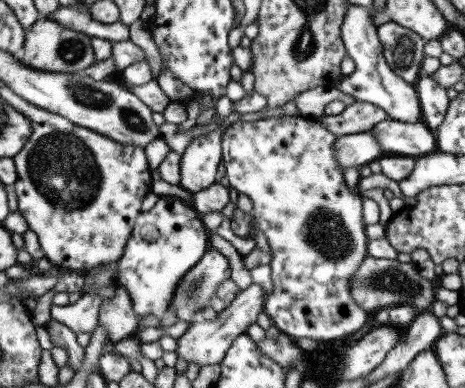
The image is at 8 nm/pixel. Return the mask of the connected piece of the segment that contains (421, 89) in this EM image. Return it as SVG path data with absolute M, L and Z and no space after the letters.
M422 73L415 82L414 89L418 95L421 122L434 133L444 120L443 116L448 108L446 90Z

